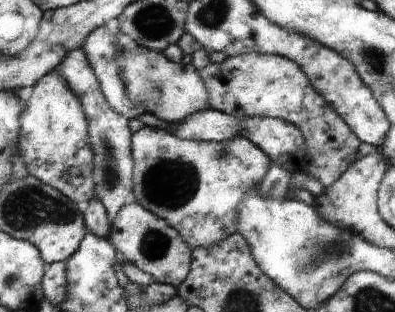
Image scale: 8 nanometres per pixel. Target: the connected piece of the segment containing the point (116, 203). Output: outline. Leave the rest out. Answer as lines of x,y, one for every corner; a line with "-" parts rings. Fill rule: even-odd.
75,50
65,62
57,69
67,78
67,82
74,88
75,94
83,100
83,106
91,122
91,146
95,148
95,180
97,194
103,199
109,212
109,218
114,222
122,208
127,204
129,194
134,192
135,167
134,159
134,133
132,120
119,114
103,92
102,82
95,74
94,67
85,50

